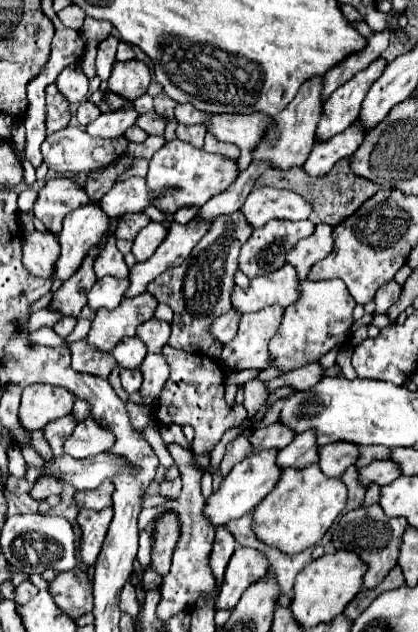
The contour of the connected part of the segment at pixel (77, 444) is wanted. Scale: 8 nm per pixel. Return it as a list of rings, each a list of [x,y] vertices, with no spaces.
[[[87,418],[77,424],[73,434],[65,442],[65,452],[71,454],[73,458],[89,458],[101,452],[109,452],[111,446],[115,444],[115,436],[99,426],[93,418]]]

